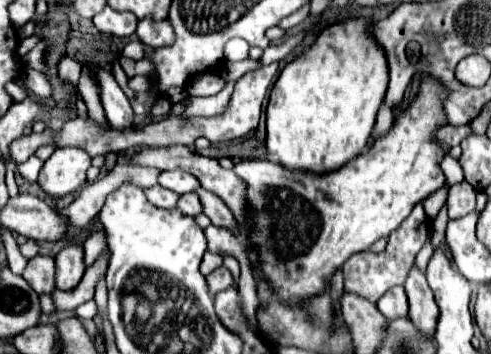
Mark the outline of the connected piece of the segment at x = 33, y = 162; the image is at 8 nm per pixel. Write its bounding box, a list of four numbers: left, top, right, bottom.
[17,156,43,184]

